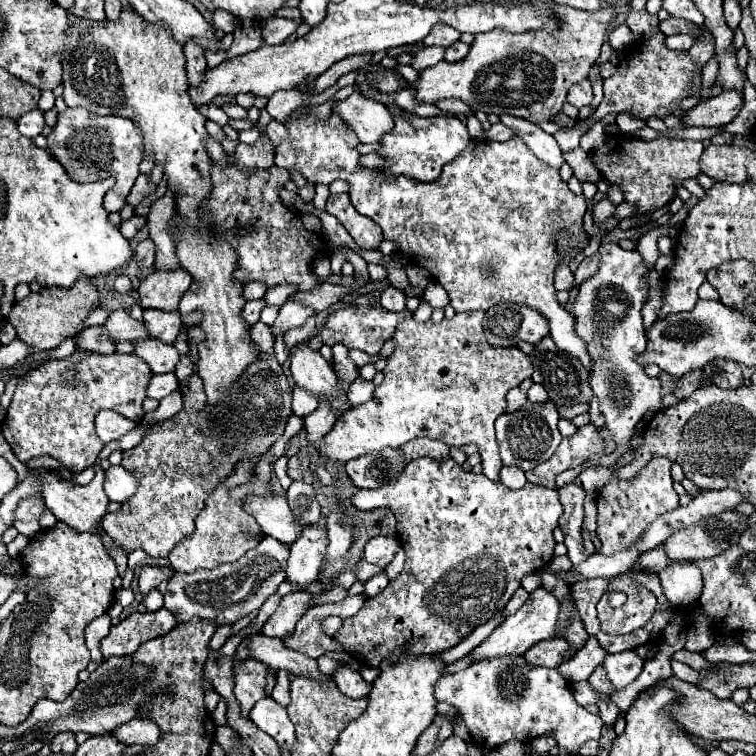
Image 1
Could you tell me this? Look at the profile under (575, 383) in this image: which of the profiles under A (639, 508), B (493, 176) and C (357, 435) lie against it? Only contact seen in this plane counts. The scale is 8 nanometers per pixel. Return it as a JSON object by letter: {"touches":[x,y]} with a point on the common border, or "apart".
{"A":"apart","B":{"touches":[568,354]},"C":{"touches":[532,365]}}

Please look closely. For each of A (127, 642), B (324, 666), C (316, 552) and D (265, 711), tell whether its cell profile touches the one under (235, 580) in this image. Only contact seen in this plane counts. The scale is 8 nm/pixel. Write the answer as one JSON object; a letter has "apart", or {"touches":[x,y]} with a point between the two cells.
{"A":{"touches":[172,612]},"B":"apart","C":{"touches":[286,563]},"D":"apart"}

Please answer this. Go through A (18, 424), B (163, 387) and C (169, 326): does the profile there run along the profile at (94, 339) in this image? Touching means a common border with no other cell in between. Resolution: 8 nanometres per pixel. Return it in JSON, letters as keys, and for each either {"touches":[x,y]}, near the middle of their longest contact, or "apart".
{"A":{"touches":[95,352]},"B":"apart","C":"apart"}

